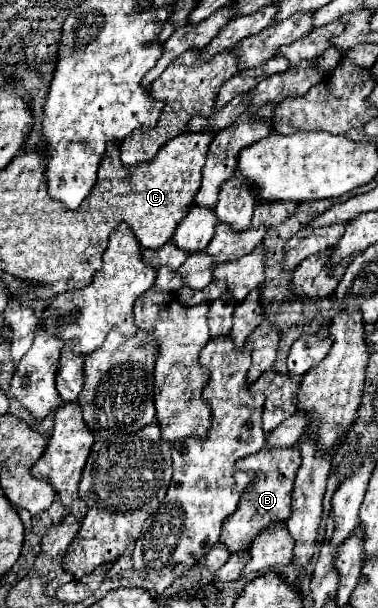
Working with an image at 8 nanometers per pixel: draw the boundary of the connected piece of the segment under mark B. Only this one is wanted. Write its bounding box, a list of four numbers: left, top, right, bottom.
[221,447,301,553]

